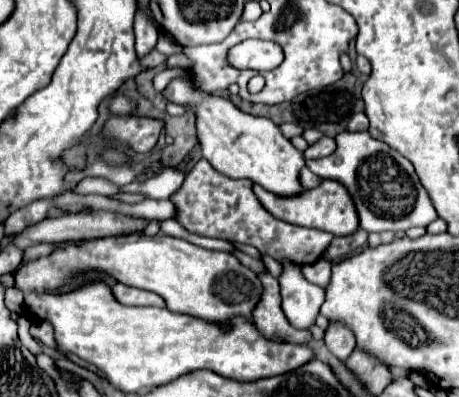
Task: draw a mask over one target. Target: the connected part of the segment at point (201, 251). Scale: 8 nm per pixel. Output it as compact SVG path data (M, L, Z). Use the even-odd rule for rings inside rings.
M162 233L155 236L132 234L126 237L102 238L102 240L90 240L90 242L82 244L80 248L70 246L66 250L56 250L48 258L28 262L24 268L20 268L16 274L16 284L22 292L54 290L54 288L62 286L70 276L74 276L76 272L84 272L84 270L100 270L100 272L114 276L122 284L156 292L158 296L162 296L166 300L168 310L172 310L176 314L186 314L186 316L194 316L200 320L208 320L212 324L222 326L224 330L230 330L232 320L238 316L252 320L252 310L256 308L256 304L262 298L262 282L258 280L258 276L252 270L242 266L236 256L232 256L228 252L208 250L208 248L190 244L188 240Z

